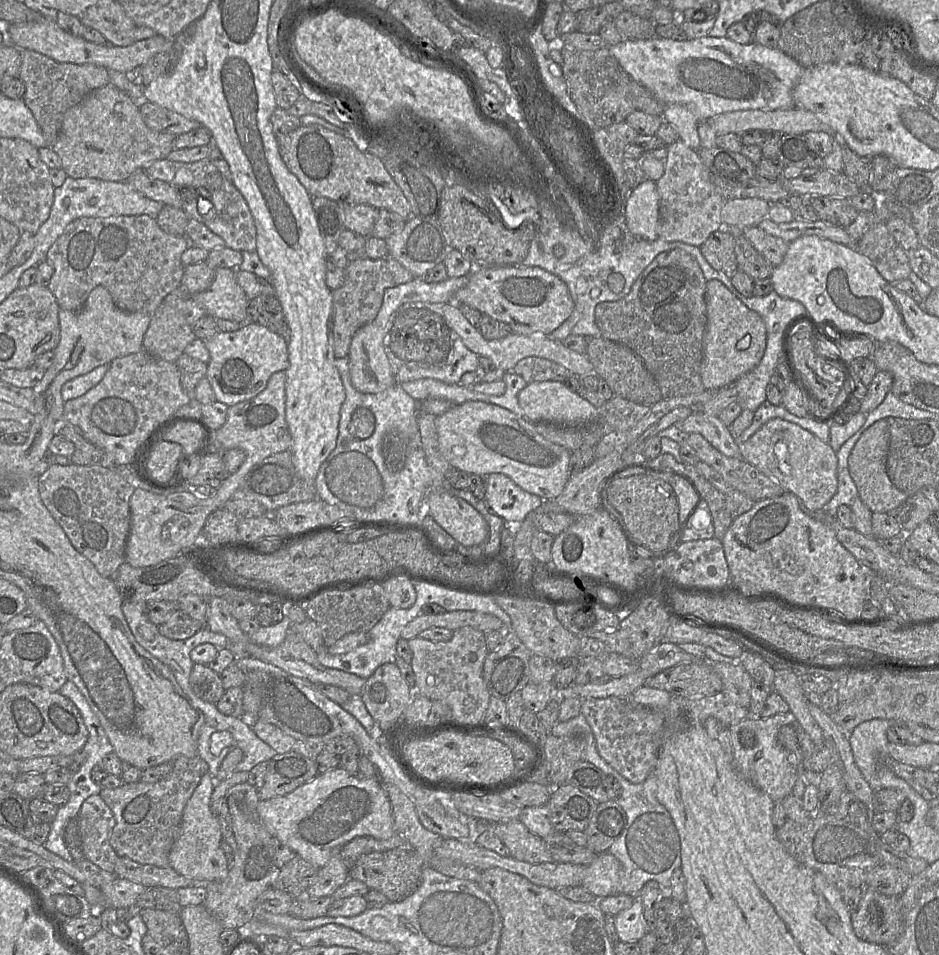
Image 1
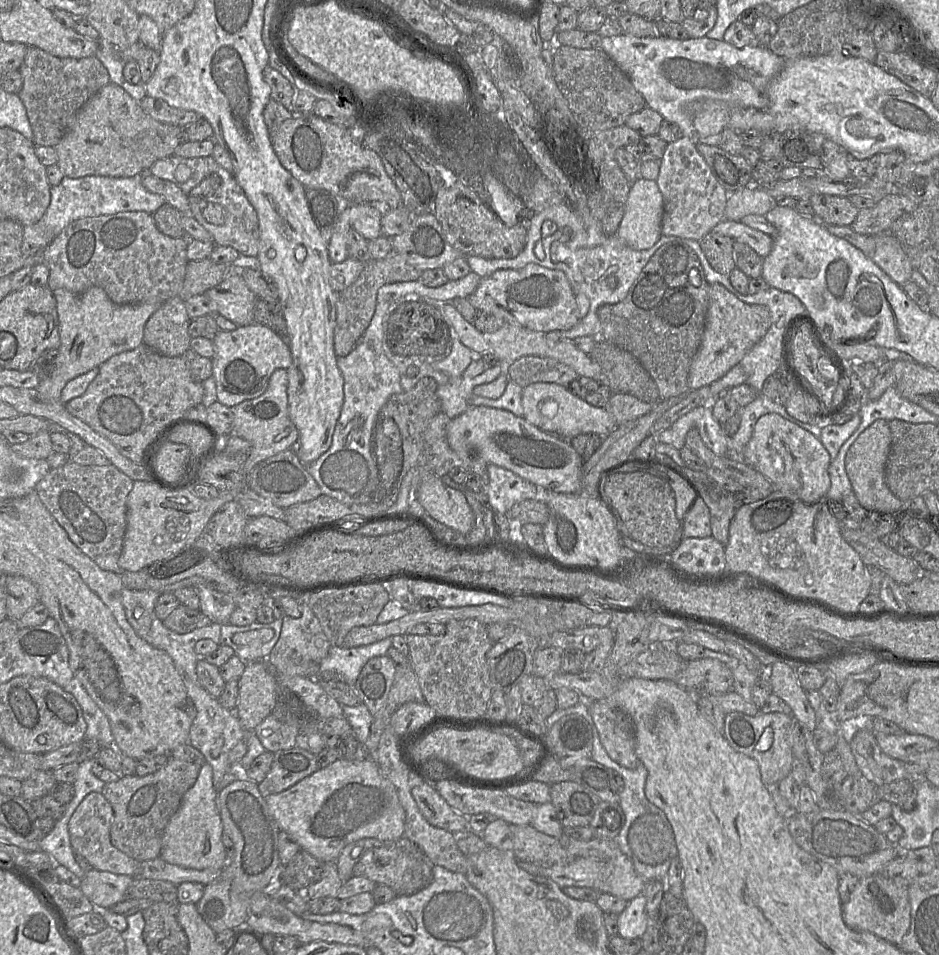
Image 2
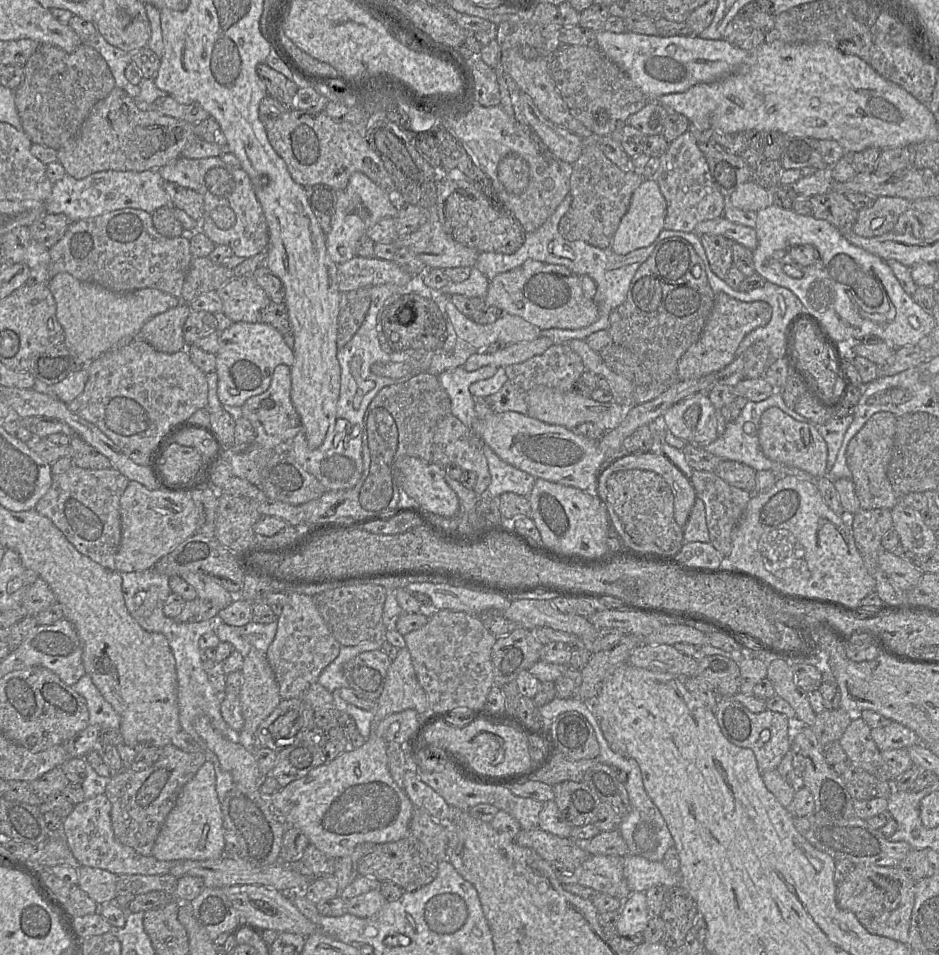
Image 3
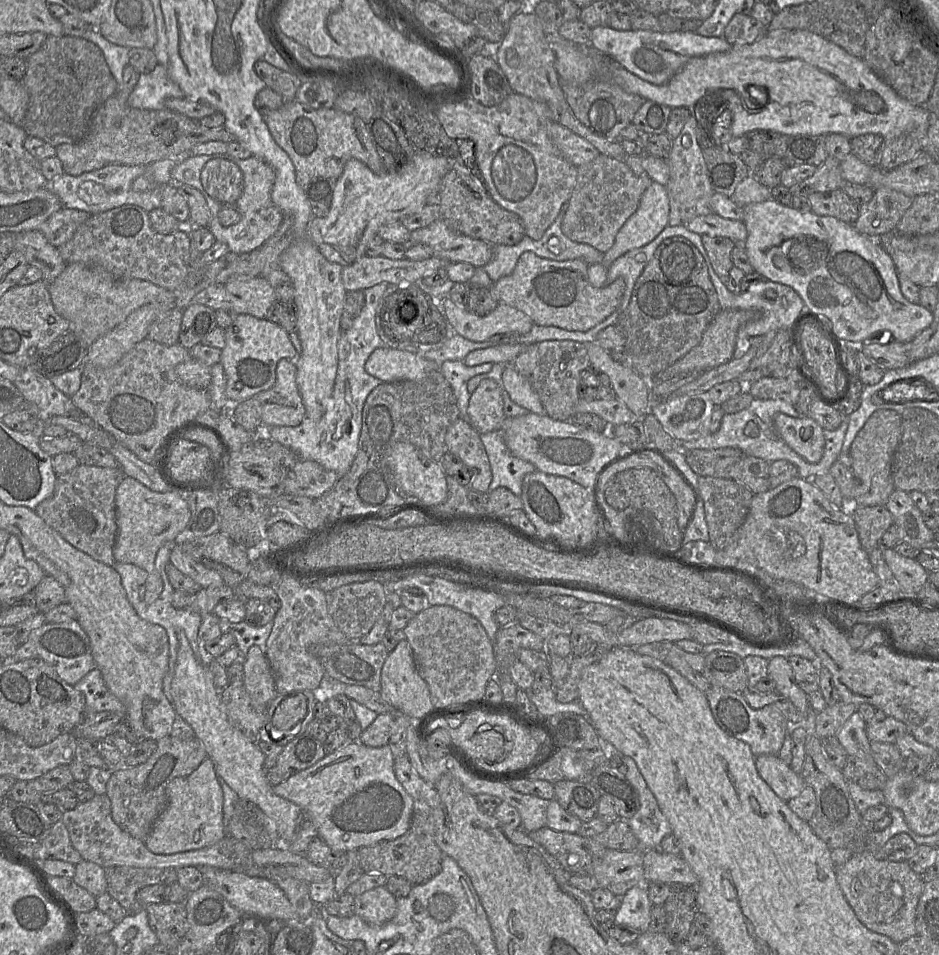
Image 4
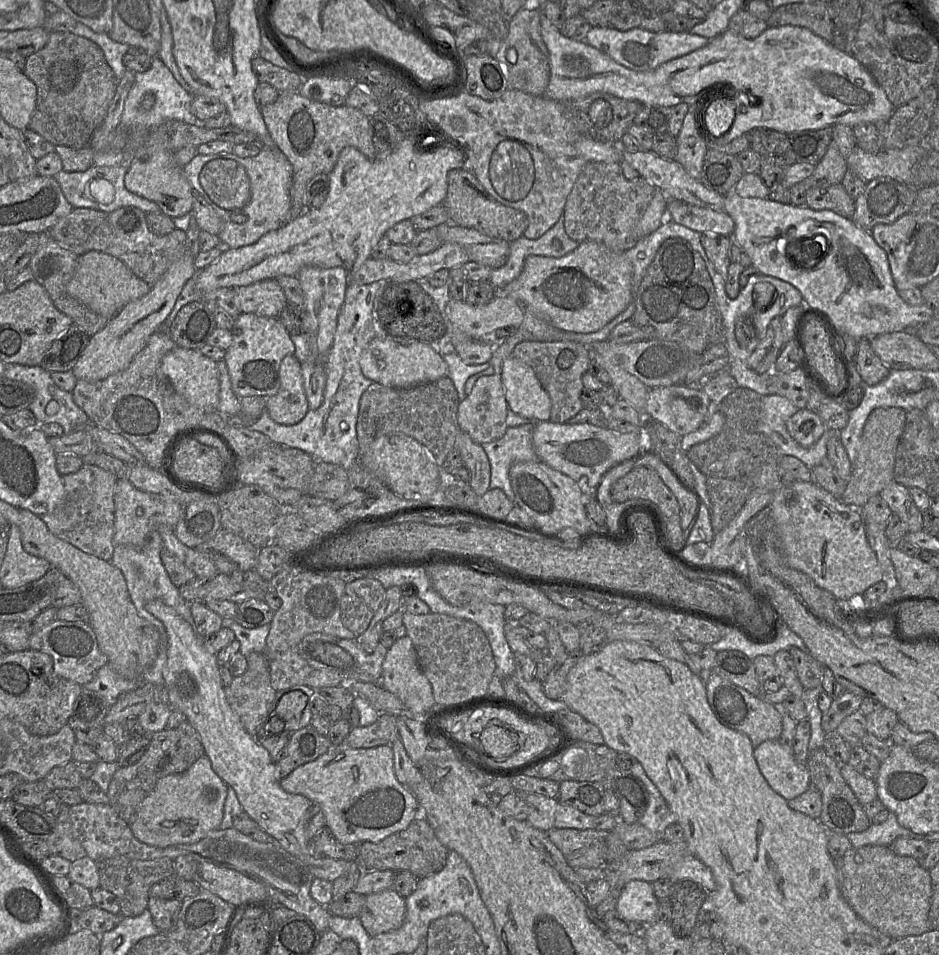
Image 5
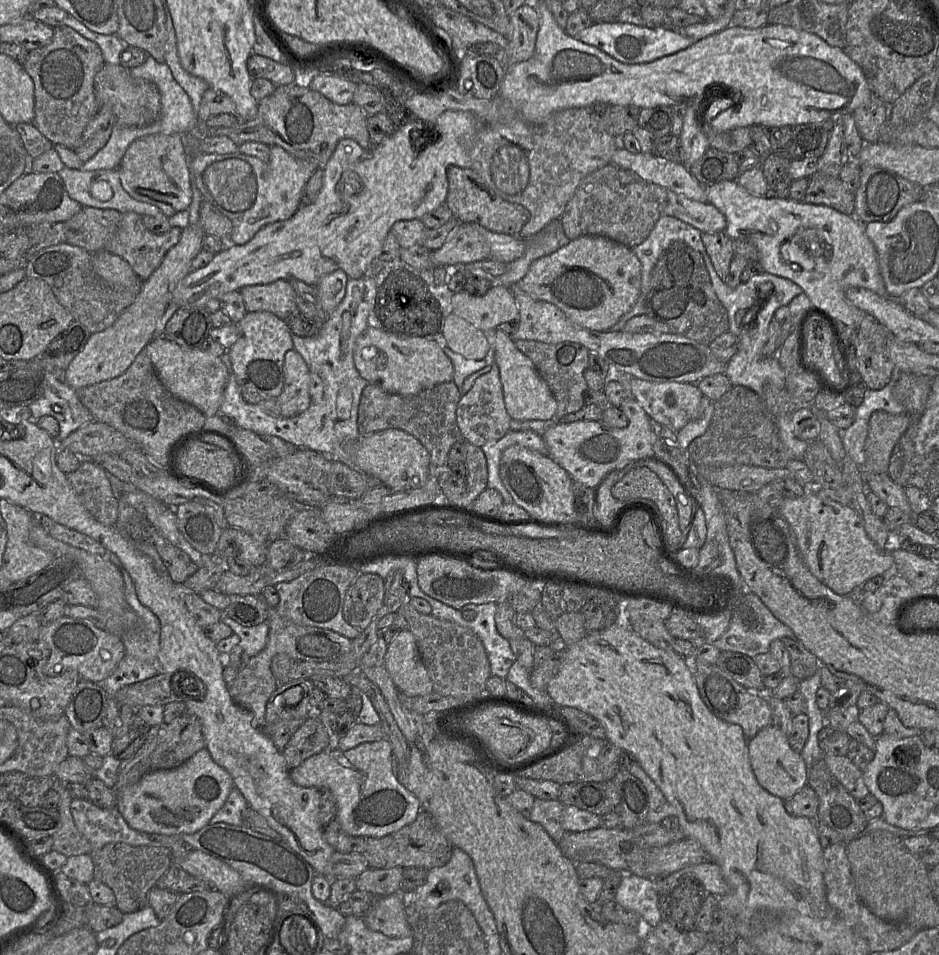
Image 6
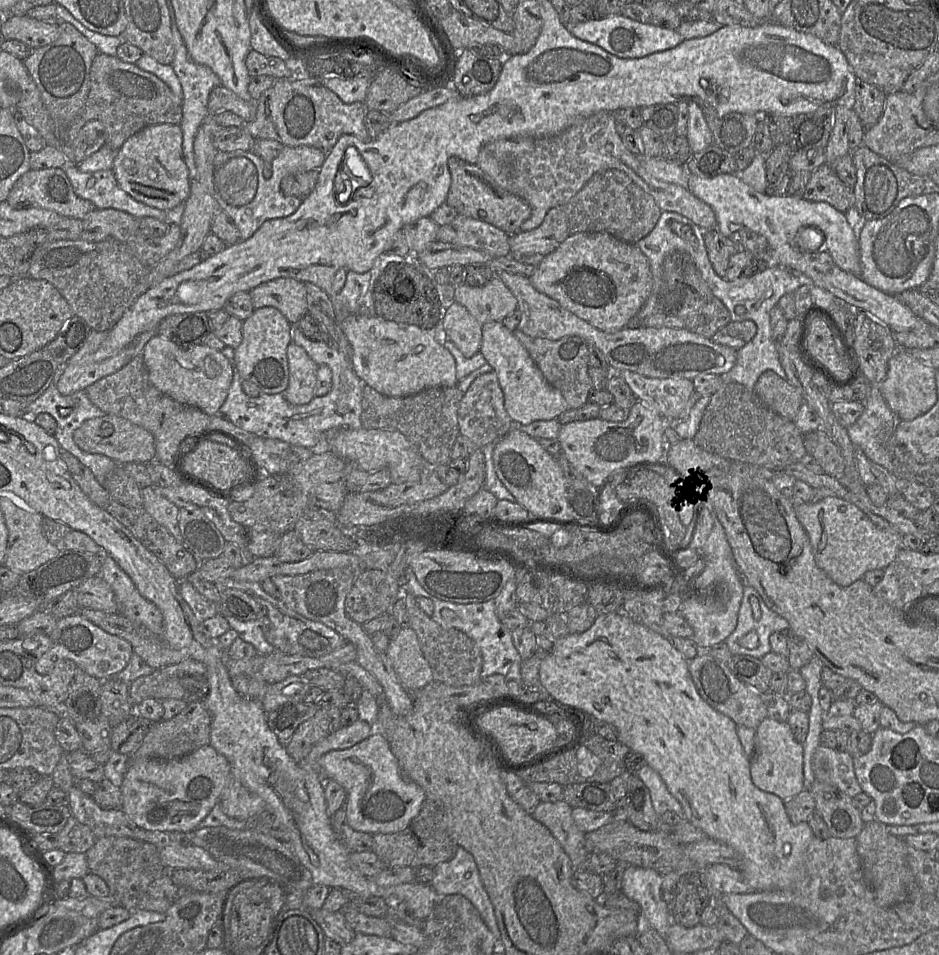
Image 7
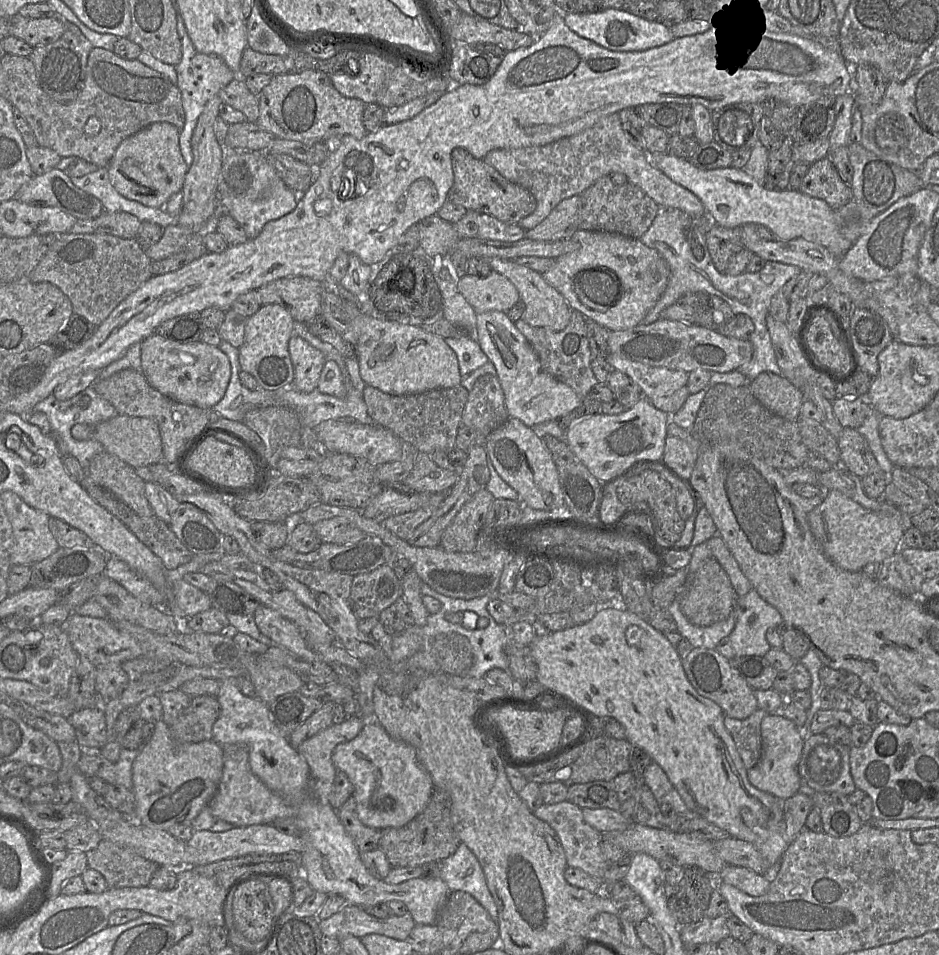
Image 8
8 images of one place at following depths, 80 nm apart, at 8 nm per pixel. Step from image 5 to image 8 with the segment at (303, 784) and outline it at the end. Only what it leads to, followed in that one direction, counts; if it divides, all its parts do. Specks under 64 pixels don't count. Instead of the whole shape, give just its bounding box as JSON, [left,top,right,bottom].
[332,721,434,829]

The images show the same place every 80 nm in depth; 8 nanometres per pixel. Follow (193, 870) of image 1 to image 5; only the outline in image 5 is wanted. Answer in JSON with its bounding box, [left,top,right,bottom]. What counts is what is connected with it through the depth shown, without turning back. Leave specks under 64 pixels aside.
[129,754,227,848]

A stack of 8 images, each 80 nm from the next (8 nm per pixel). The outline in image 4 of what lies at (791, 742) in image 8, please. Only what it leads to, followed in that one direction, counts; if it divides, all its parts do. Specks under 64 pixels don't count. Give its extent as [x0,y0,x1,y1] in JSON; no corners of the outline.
[755,755,805,801]

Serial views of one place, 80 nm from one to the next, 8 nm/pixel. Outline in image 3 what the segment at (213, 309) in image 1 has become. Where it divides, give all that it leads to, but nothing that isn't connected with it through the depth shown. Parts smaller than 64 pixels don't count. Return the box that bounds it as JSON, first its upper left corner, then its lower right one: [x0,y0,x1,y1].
[216,276,270,322]

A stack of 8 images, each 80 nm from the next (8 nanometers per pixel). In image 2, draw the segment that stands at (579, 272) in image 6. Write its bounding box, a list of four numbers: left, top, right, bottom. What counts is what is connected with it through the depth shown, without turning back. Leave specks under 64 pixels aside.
[467,263,581,332]

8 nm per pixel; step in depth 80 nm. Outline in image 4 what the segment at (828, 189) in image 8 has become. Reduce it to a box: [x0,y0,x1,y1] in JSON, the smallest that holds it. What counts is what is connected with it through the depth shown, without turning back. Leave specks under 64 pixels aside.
[808,190,859,225]

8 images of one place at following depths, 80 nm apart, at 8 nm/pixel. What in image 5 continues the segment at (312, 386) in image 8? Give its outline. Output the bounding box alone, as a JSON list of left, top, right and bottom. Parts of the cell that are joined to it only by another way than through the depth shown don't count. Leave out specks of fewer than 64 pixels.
[265,355,309,425]

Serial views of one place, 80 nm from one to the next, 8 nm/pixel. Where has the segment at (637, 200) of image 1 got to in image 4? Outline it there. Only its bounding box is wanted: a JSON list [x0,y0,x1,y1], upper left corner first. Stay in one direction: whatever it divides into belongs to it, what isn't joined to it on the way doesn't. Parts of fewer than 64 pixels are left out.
[602,182,670,264]

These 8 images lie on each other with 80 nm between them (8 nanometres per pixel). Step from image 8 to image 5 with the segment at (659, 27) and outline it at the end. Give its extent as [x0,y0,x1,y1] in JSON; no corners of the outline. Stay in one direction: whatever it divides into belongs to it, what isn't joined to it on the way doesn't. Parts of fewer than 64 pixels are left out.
[584,27,709,71]

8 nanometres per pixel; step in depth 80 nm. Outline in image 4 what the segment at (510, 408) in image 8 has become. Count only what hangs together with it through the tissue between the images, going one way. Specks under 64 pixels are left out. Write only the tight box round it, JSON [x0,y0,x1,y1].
[502,364,546,415]

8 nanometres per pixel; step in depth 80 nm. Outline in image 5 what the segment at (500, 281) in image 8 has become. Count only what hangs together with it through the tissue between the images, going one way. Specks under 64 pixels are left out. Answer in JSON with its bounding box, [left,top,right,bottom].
[445,292,524,342]

